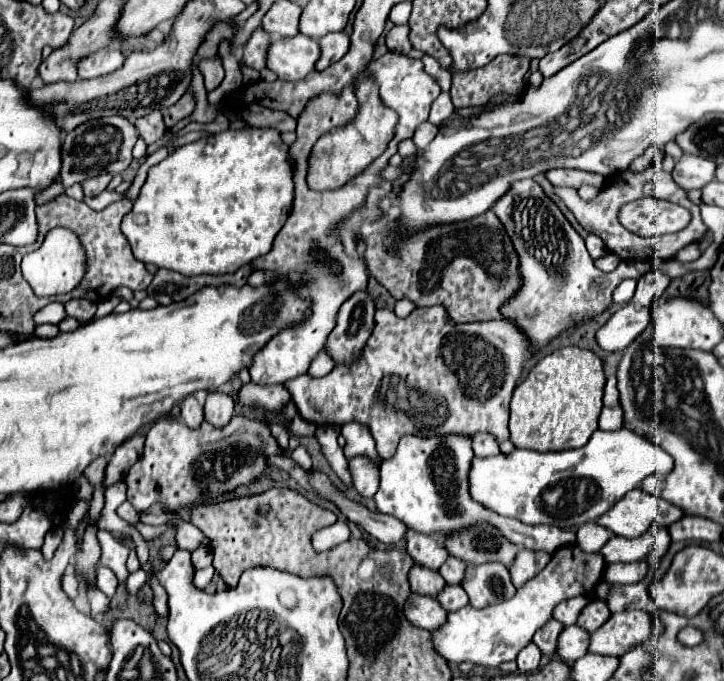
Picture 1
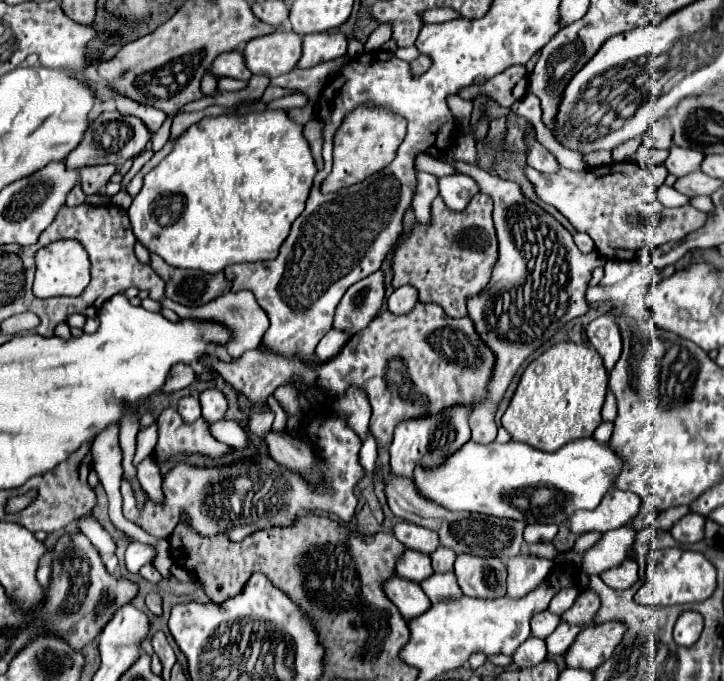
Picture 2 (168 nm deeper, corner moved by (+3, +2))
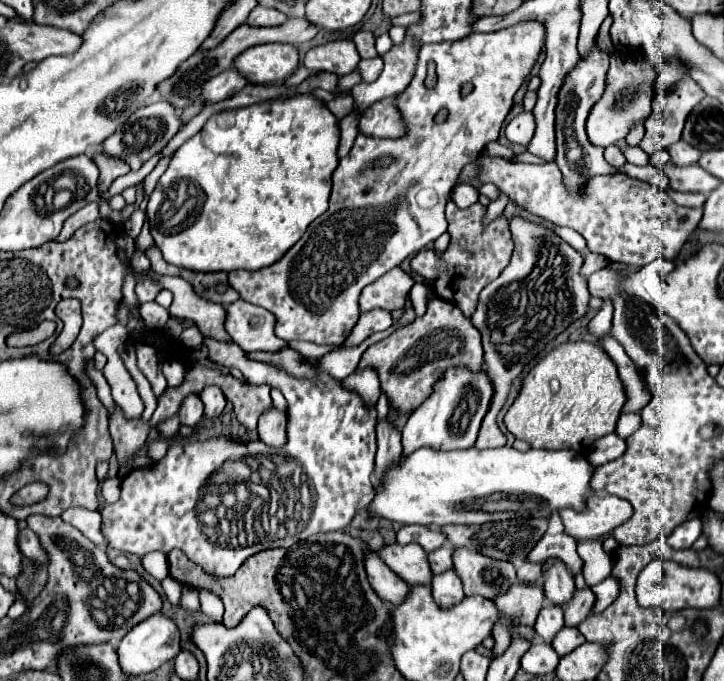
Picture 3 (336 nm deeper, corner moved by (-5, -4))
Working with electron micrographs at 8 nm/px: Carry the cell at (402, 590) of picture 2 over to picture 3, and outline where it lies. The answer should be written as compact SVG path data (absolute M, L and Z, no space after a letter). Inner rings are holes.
M366 550L364 552L364 562L366 562L366 574L368 574L368 582L372 586L372 590L376 590L376 594L382 598L382 600L388 600L392 604L400 604L410 586L400 580L380 558L376 552L370 552Z

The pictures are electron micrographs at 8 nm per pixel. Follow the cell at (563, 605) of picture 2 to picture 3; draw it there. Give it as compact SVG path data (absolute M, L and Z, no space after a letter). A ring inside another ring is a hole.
M556 560L556 562L544 572L542 590L544 590L546 600L552 602L552 604L564 606L564 604L572 598L572 594L574 594L574 590L576 590L576 586L574 586L574 576L572 576L572 572L566 568L564 562Z

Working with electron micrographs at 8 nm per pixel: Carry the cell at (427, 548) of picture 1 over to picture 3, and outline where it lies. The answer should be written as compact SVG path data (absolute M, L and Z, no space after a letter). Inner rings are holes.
M402 526L398 530L398 544L410 544L410 542L420 544L426 552L434 552L434 550L438 550L446 542L446 536L438 528Z

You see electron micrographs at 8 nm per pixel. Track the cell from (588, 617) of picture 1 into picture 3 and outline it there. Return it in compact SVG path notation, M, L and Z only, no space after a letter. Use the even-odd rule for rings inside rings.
M584 586L582 590L576 590L574 598L570 598L570 602L566 602L566 606L564 606L566 626L578 626L584 618L588 618L592 614L594 600L596 600L596 596L588 586Z

